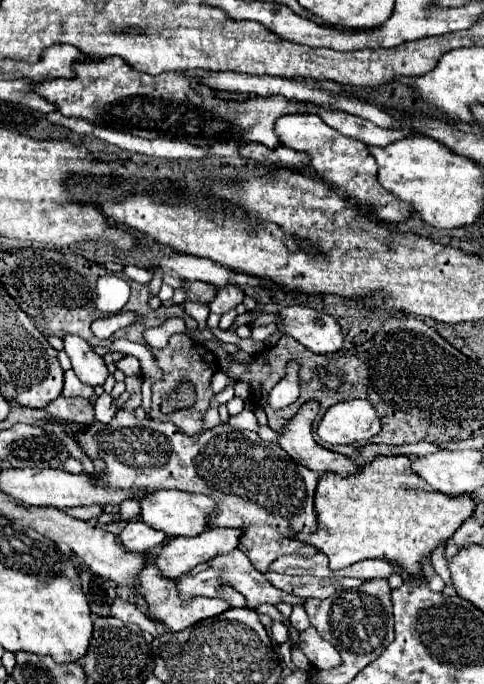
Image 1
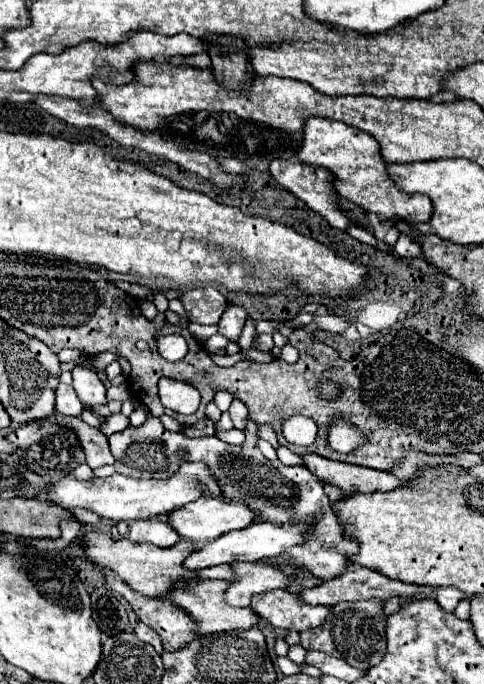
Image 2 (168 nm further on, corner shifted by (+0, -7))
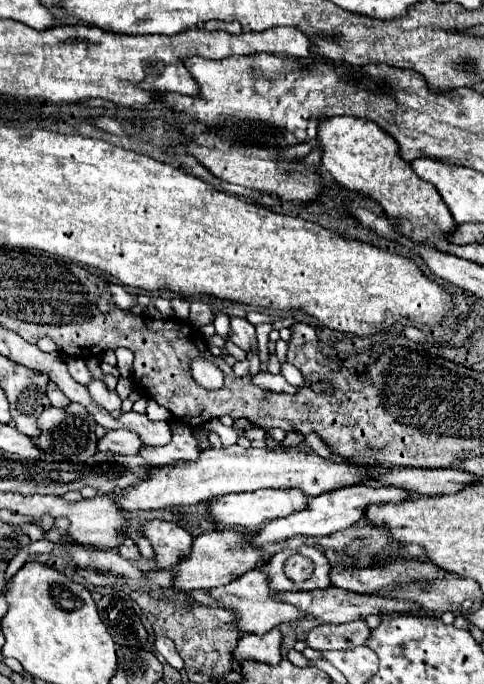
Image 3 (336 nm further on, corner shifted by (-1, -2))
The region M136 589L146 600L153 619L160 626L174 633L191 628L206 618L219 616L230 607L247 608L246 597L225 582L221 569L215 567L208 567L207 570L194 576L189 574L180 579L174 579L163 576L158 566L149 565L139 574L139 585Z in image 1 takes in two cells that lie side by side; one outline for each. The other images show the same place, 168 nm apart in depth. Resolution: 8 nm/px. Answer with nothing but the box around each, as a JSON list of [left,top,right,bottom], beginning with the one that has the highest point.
[[136,565,230,633],[177,567,247,608]]

